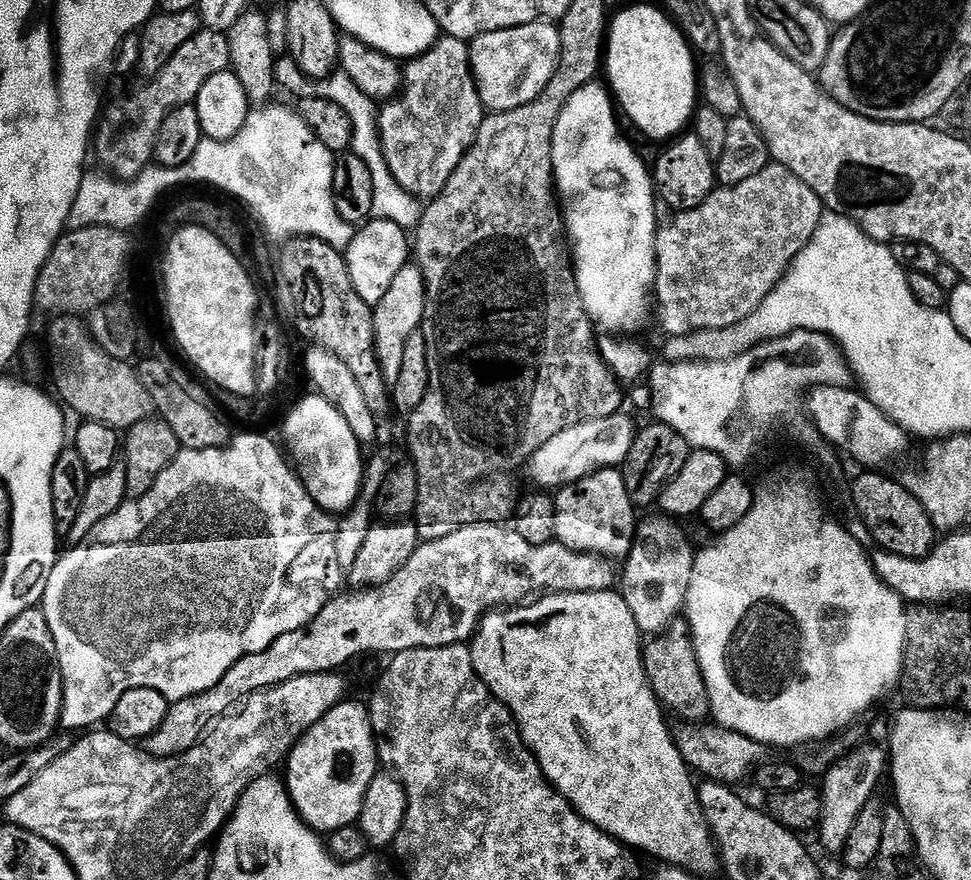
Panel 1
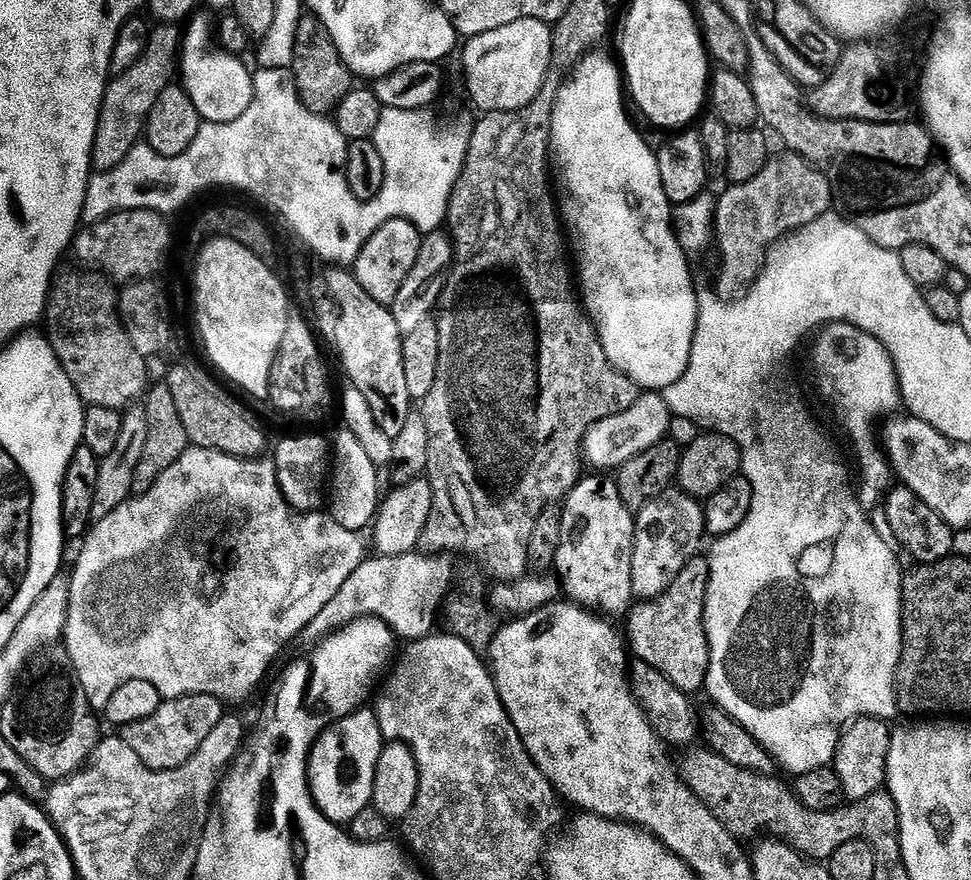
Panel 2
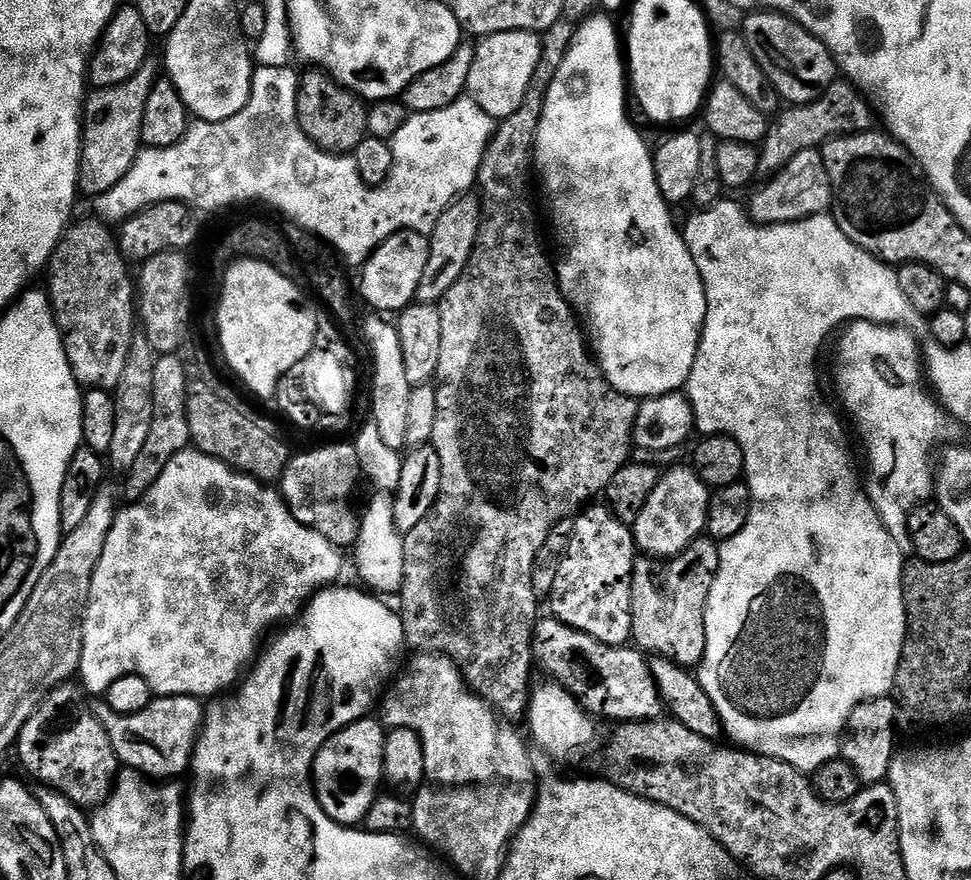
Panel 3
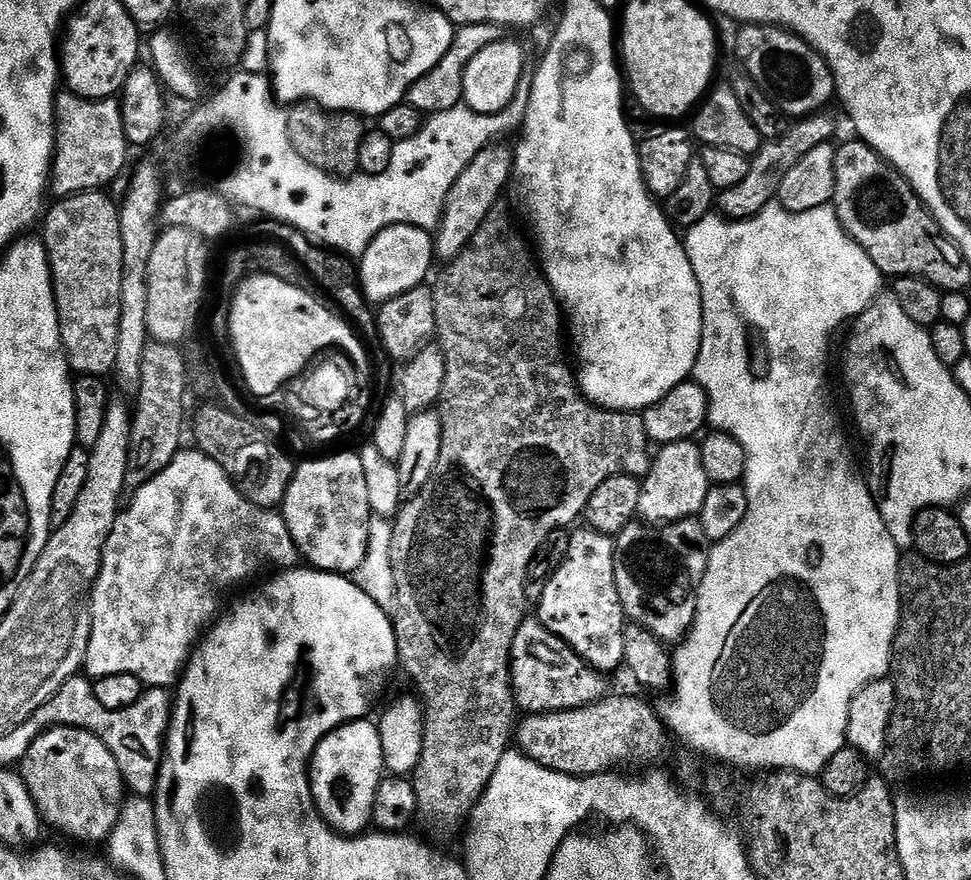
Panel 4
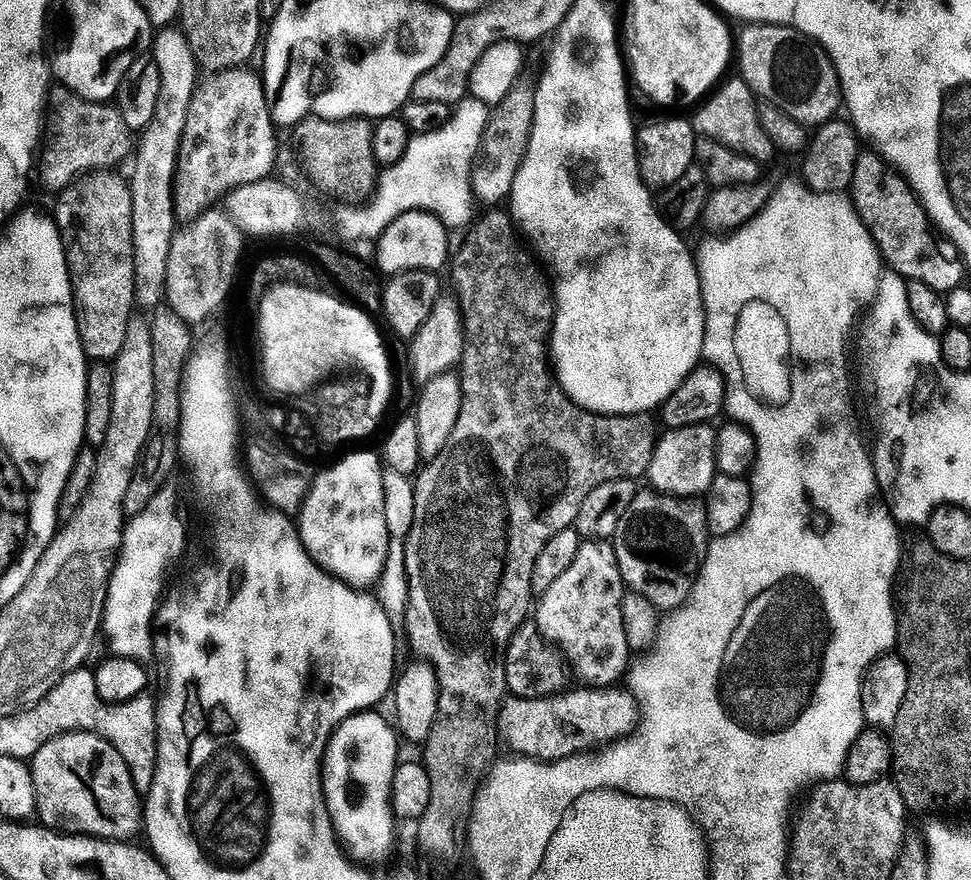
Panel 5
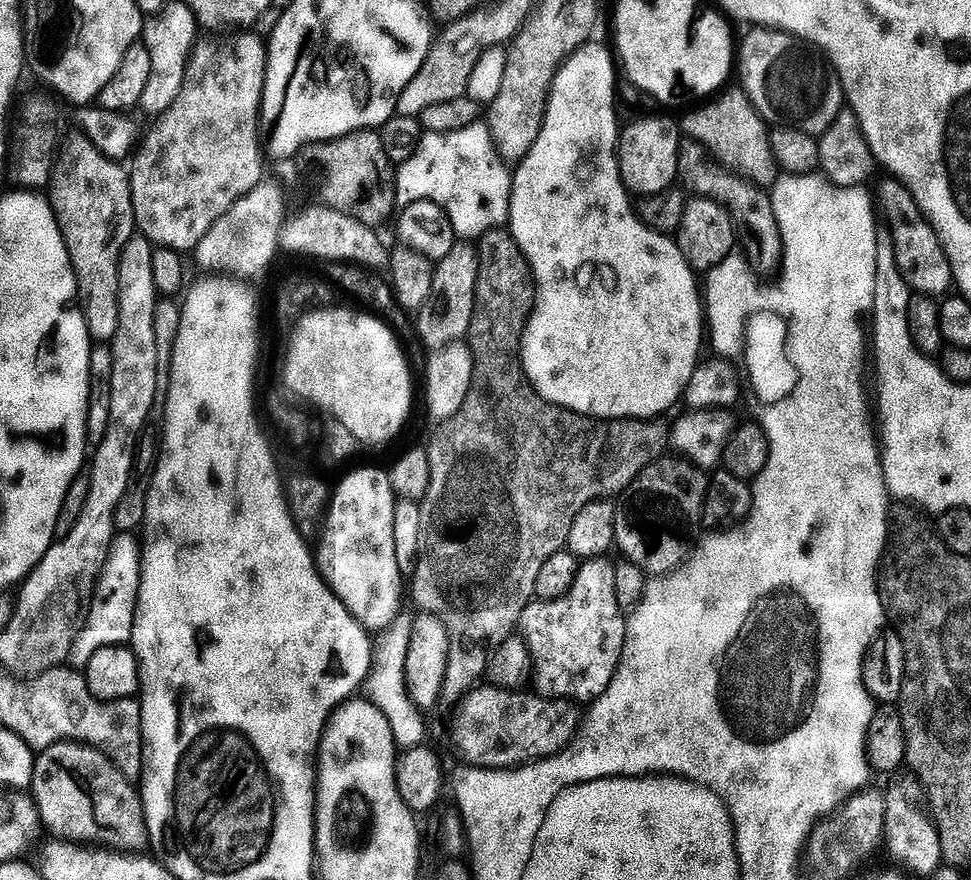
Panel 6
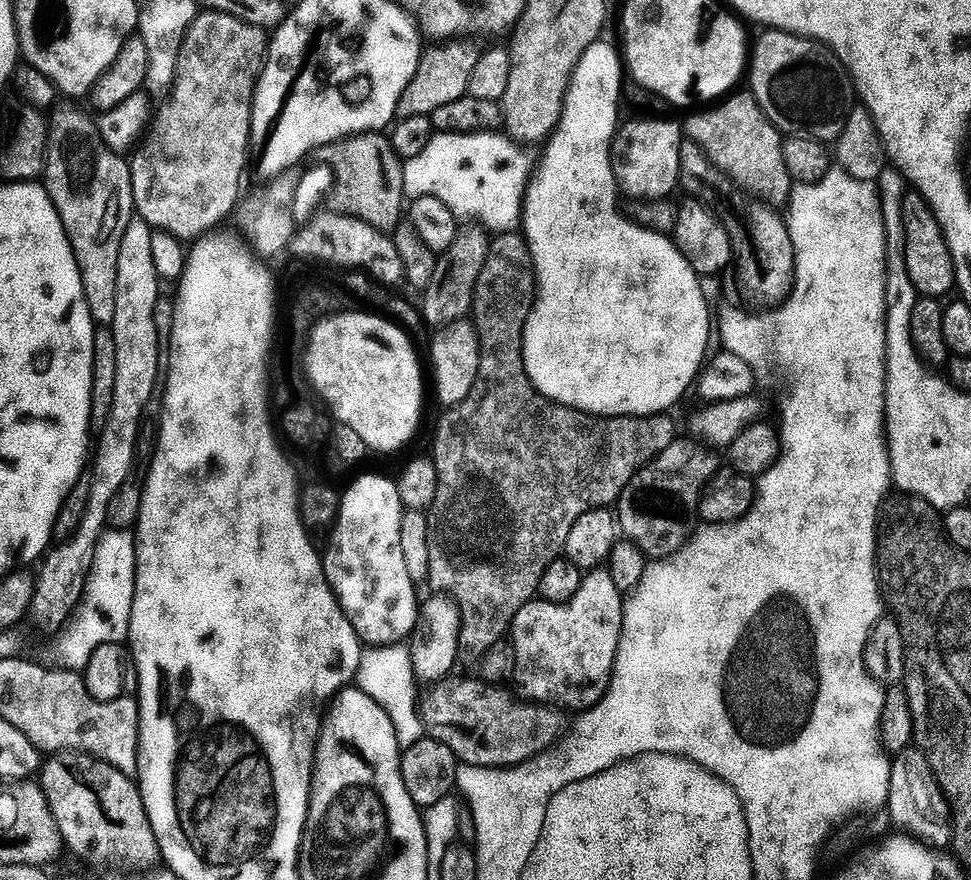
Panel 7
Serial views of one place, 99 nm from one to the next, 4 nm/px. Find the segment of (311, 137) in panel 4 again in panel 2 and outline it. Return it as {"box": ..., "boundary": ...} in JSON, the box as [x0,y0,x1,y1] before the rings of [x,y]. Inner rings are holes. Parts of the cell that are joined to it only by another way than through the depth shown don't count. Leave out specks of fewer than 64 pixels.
{"box":[290,18,354,117],"boundary":[[[312,18],[301,19],[297,30],[296,56],[293,58],[290,71],[296,77],[300,100],[306,106],[306,110],[310,110],[315,116],[327,117],[335,113],[354,88],[354,77],[342,62],[334,42]]]}

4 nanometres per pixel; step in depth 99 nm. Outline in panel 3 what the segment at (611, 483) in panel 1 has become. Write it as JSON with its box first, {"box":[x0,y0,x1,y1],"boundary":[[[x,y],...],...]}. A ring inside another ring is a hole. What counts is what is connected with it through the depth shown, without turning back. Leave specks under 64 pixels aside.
{"box":[550,508,638,647],"boundary":[[[611,508],[583,509],[572,520],[568,551],[560,561],[550,593],[551,615],[575,631],[610,647],[632,640],[631,580],[638,549],[633,529],[620,521]]]}

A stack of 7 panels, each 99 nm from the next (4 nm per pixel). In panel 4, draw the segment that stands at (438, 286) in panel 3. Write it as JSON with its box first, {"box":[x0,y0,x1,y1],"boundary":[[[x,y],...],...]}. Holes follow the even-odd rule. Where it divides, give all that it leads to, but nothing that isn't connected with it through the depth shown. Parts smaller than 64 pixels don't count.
{"box":[434,142,514,262],"boundary":[[[493,142],[488,147],[482,149],[477,156],[466,166],[466,170],[462,170],[462,174],[458,178],[458,182],[452,188],[452,192],[448,196],[446,211],[443,220],[440,221],[440,227],[434,232],[434,256],[437,261],[451,262],[457,260],[462,255],[464,249],[472,243],[474,234],[478,234],[480,228],[485,227],[489,223],[488,215],[490,210],[496,204],[501,203],[504,187],[508,184],[508,179],[514,176],[514,152],[510,147],[500,144],[504,142]]]}

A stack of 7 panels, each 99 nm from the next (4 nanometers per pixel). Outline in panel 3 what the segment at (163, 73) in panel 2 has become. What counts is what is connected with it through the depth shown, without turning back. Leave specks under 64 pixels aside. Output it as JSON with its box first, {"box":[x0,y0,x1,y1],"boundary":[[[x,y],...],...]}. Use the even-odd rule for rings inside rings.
{"box":[79,59,162,198],"boundary":[[[155,59],[144,61],[142,67],[126,82],[109,88],[96,88],[82,105],[82,143],[80,145],[80,183],[79,191],[89,198],[106,194],[134,166],[136,155],[142,151],[140,131],[142,114],[146,110],[146,98],[161,75],[162,68]]]}

